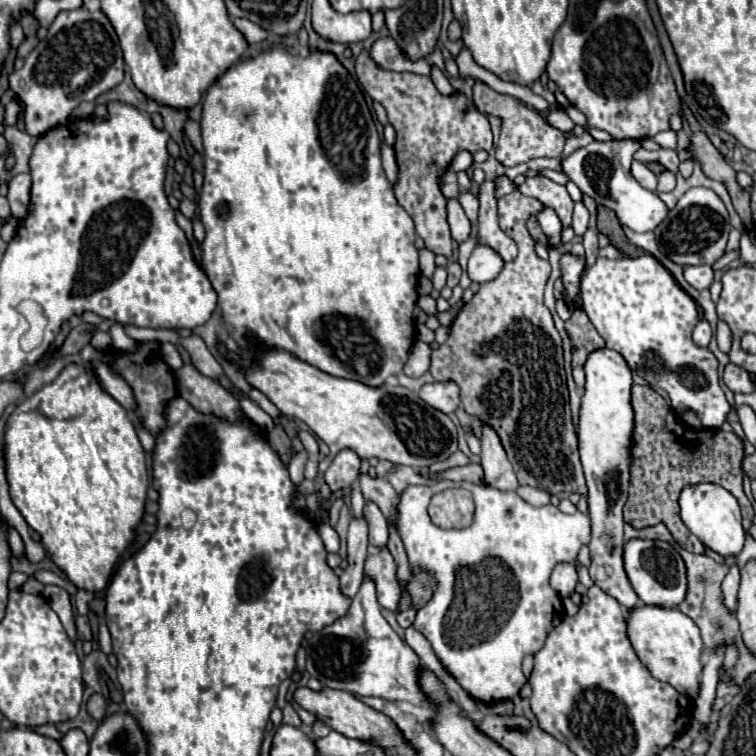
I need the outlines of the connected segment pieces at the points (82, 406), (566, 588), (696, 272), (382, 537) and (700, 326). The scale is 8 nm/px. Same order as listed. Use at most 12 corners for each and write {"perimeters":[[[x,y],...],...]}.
{"perimeters":[[[69,364],[5,430],[11,500],[103,592],[149,488],[127,410]],[[569,562],[553,568],[551,588],[571,596],[577,570]],[[707,264],[685,266],[685,280],[697,290],[709,288],[713,270]],[[367,500],[363,518],[369,544],[383,546],[389,538],[385,516]],[[707,320],[693,330],[695,346],[709,346],[713,332]]]}

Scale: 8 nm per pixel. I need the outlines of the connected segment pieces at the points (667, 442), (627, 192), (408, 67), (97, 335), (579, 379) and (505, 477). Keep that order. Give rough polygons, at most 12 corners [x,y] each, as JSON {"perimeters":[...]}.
{"perimeters":[[[633,386],[635,462],[625,522],[667,524],[681,548],[685,486],[711,482],[753,522],[743,440],[687,426],[651,386]],[[593,140],[561,160],[585,196],[649,232],[667,206],[631,176],[639,140]],[[379,38],[369,50],[383,70],[431,74],[427,60],[409,62],[393,38]],[[95,329],[90,345],[108,349],[112,338],[107,332]],[[583,310],[565,322],[573,350],[573,376],[583,388],[583,362],[605,342]],[[483,426],[481,468],[487,486],[517,490],[499,436]]]}

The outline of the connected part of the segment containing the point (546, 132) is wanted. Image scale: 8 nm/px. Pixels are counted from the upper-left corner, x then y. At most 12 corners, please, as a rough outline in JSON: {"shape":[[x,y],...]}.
{"shape":[[473,86],[481,114],[503,120],[497,160],[559,158],[565,134],[517,98]]}

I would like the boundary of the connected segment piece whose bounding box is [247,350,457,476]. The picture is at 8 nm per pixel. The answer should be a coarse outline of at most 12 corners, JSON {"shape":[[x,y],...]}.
{"shape":[[281,350],[247,382],[329,446],[415,470],[457,450],[403,386],[335,378]]}

